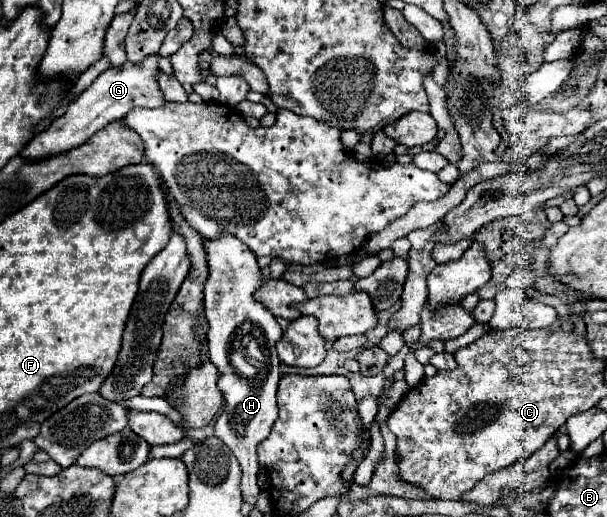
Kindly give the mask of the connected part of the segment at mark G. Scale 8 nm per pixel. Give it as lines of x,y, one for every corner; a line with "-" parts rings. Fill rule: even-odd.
151,56
145,60
141,68
133,68
133,64
123,64
121,68
109,68
105,70
65,112
63,118
57,118
45,132
33,136
29,144
21,150
21,156
27,160
47,158
51,154
61,154
63,150
71,150
77,144
83,144
87,136
93,136
101,126
107,126
111,120
123,118
131,108
143,106
143,108
161,108
167,104
165,96
157,88
157,60
159,56

